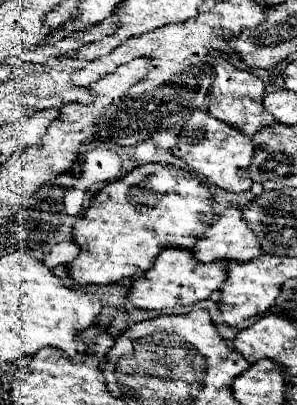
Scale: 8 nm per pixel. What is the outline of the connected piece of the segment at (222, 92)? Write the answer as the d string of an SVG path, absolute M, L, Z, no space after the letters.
M228 62L218 64L214 66L214 82L212 82L212 90L208 92L208 114L252 136L262 126L270 126L274 122L274 116L262 106L264 92L266 92L266 84L256 74L234 68Z

